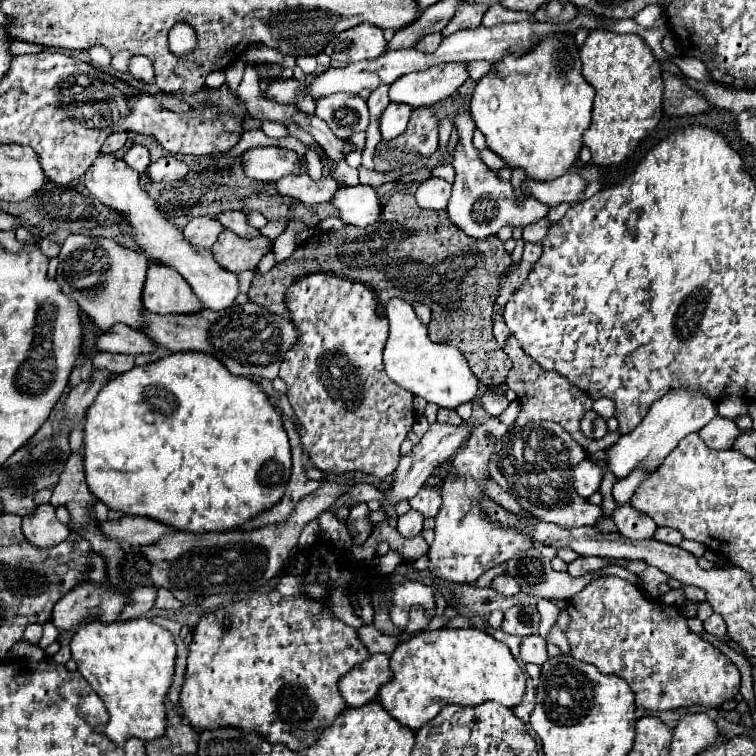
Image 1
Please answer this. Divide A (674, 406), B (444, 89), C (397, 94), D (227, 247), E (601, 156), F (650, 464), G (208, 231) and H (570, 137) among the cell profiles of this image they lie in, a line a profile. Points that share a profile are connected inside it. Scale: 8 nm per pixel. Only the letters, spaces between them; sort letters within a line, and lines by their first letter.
A F
B C
D
E
G
H

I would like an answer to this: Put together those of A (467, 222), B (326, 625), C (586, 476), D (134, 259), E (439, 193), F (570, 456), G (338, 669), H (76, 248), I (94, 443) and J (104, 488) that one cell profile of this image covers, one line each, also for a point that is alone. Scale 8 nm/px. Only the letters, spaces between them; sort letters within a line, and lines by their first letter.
A
B G
C
D H
E
F
I J

